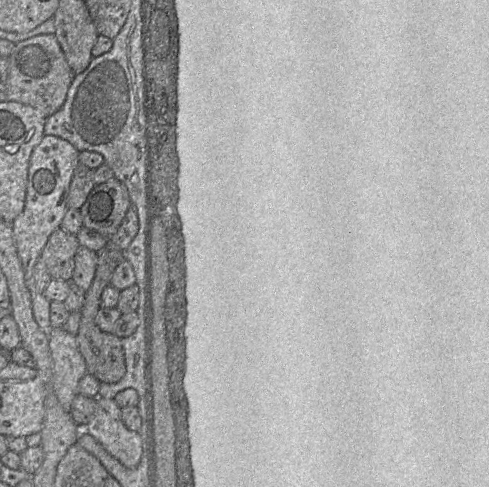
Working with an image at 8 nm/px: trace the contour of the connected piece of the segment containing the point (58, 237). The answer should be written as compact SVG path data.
M62 227L57 228L50 235L42 250L41 260L45 263L52 278L71 281L75 255L79 247L76 235L67 232Z

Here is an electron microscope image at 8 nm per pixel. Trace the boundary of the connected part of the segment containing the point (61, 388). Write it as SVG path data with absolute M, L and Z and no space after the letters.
M62 327L50 328L48 336L53 360L52 391L62 407L70 412L72 402L78 394L78 384L87 373L86 364L76 336Z

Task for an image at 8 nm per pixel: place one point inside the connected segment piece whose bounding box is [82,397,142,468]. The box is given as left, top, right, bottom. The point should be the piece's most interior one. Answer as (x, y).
(106, 426)

